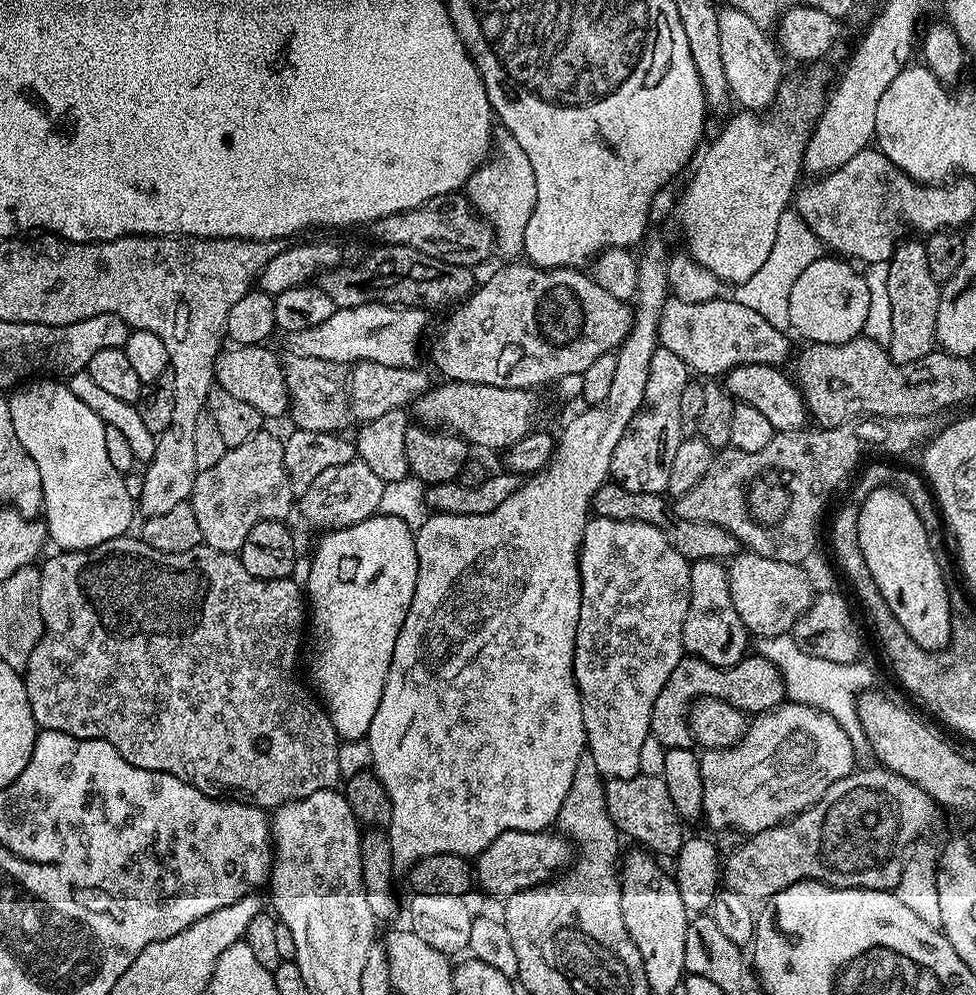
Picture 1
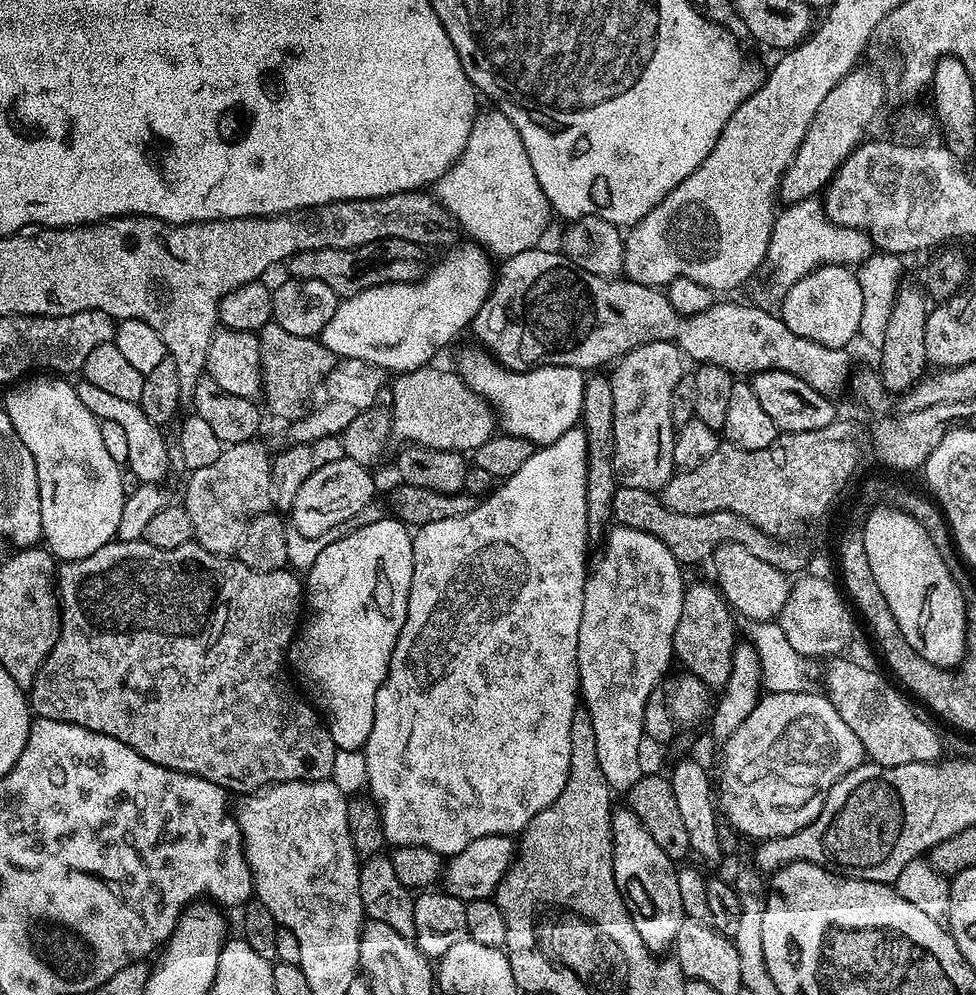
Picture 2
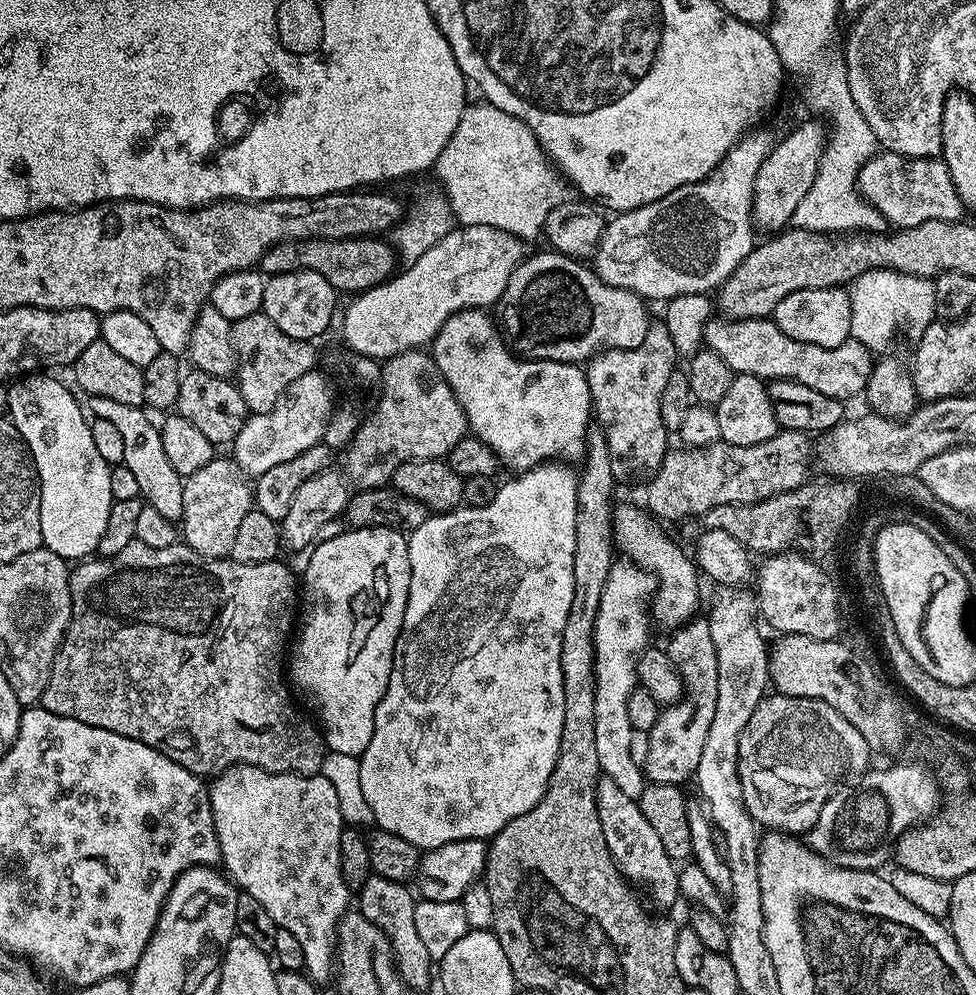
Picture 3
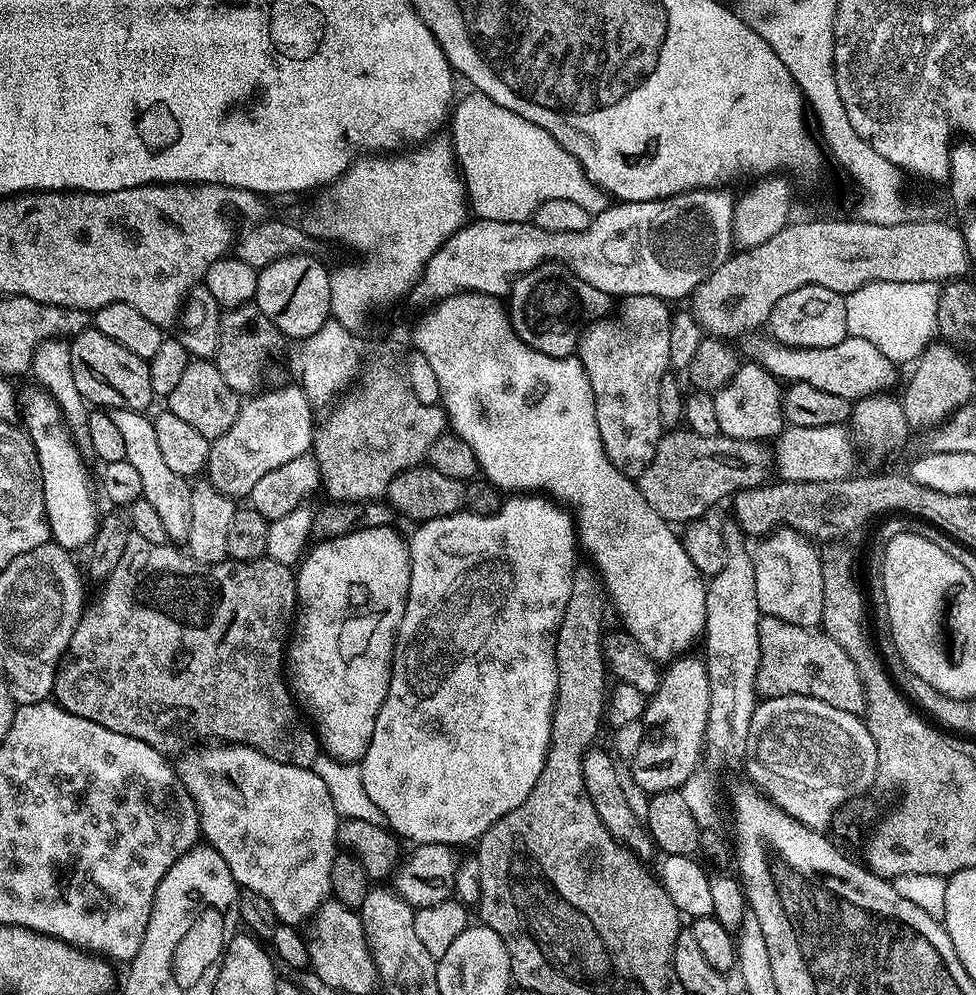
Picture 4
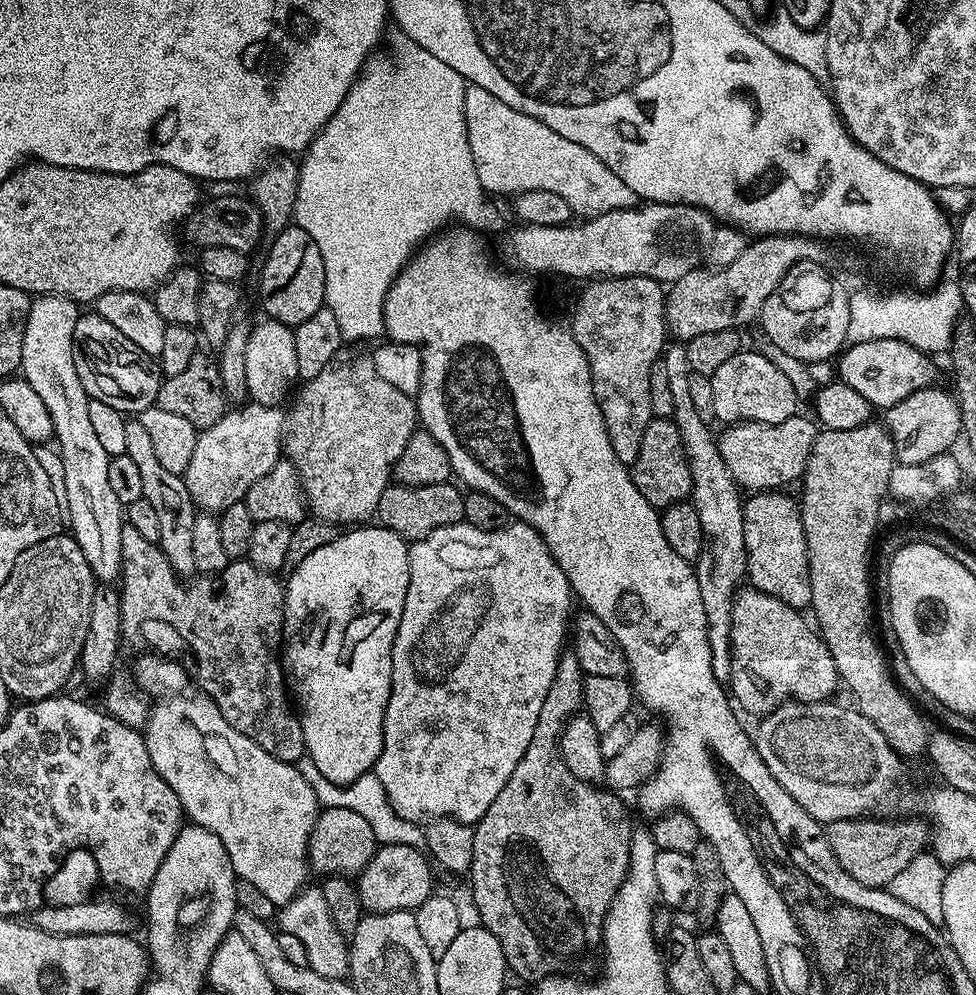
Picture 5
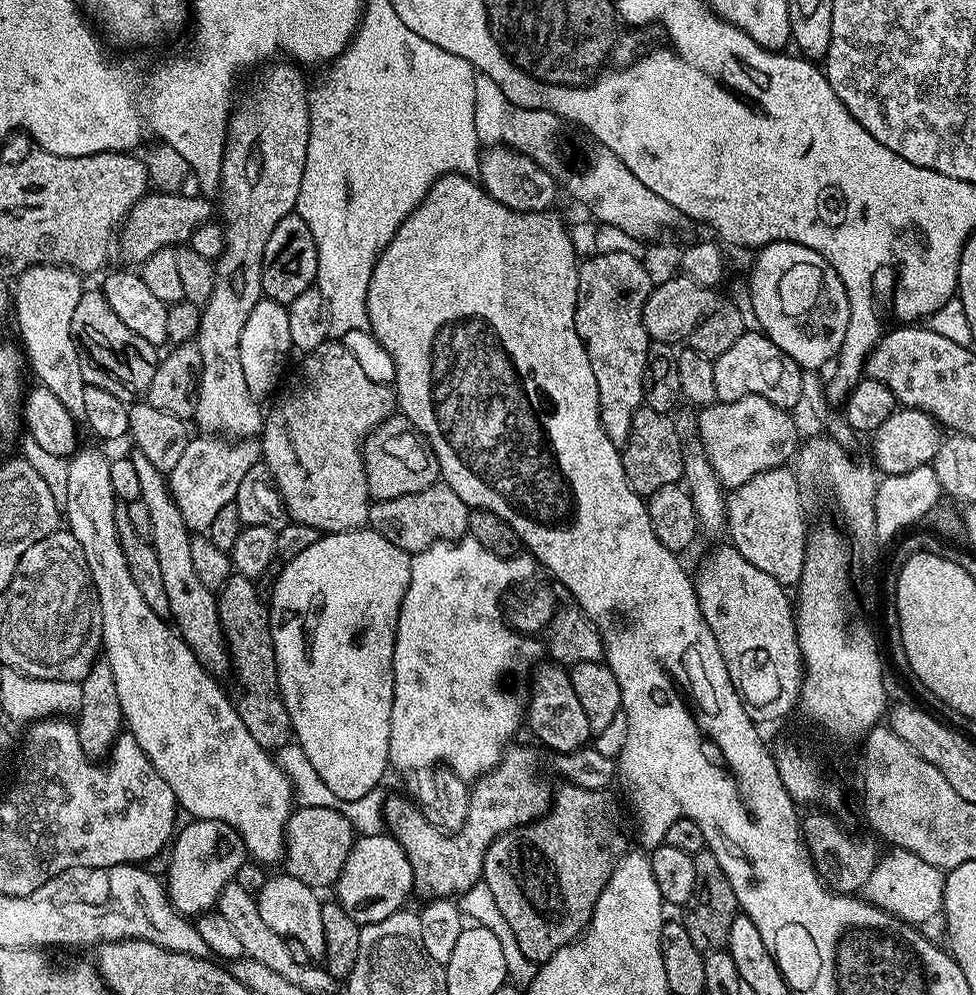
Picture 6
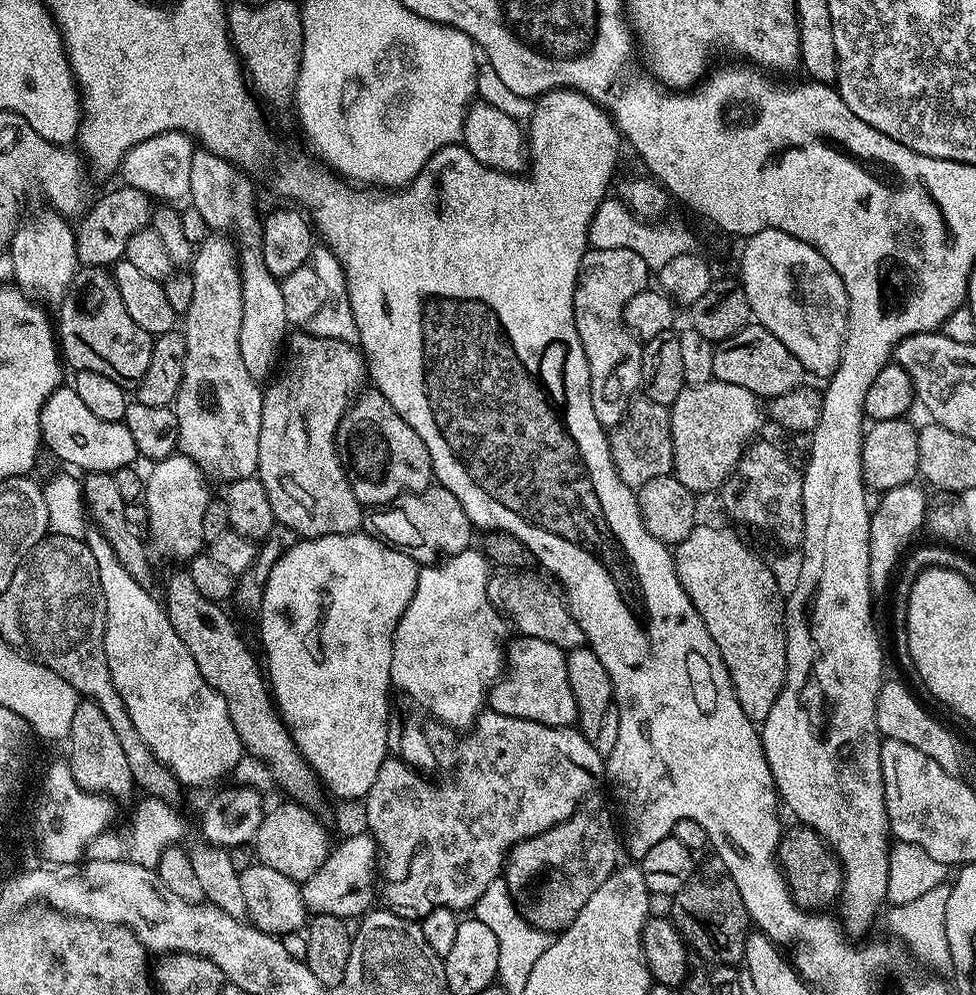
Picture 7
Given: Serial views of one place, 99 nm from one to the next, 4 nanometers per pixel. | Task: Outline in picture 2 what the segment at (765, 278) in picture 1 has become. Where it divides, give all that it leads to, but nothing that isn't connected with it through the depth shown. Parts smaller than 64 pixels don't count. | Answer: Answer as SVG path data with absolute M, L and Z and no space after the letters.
M817 197L800 200L798 204L783 207L773 220L766 257L767 265L772 270L770 288L777 294L783 294L794 282L808 276L815 267L824 267L826 264L859 266L875 250L875 244L867 232L829 222L823 203Z

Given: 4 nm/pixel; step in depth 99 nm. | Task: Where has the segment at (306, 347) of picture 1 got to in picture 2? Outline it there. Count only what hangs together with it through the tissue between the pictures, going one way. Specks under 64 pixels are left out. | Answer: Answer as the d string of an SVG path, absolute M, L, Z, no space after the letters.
M464 243L445 251L441 255L444 257L412 284L383 284L343 297L334 310L334 318L320 332L320 343L337 357L364 360L392 374L425 367L439 348L446 347L471 325L492 293L493 257L479 243Z

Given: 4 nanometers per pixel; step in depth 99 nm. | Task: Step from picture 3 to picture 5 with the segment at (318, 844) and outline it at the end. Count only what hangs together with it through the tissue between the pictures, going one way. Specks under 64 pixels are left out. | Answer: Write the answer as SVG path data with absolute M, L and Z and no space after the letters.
M159 654L144 655L148 656L140 656L136 660L134 683L144 693L145 697L151 698L154 701L148 709L148 718L145 720L142 729L144 745L150 754L150 762L154 766L154 770L164 779L166 786L170 786L170 790L174 790L174 794L178 794L178 802L184 807L185 817L191 823L210 830L210 834L218 834L222 846L226 846L226 854L230 858L232 868L239 879L250 882L251 885L258 886L262 890L262 894L266 898L270 898L270 901L275 906L283 906L290 903L302 891L305 885L309 883L308 839L310 838L312 827L318 815L318 792L314 787L313 781L311 779L307 780L299 772L299 767L296 764L287 764L270 754L266 754L266 750L262 750L262 746L258 746L258 742L246 738L246 734L238 734L238 730L234 730L234 726L230 726L230 722L226 722L226 718L222 718L222 710L218 710L215 702L197 689L192 677L188 675L187 670L177 660L170 660L167 656Z

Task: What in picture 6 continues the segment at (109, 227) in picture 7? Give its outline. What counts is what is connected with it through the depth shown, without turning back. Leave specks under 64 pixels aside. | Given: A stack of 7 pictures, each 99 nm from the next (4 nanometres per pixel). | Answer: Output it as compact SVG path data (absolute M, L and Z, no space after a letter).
M151 191L145 194L140 201L132 205L126 219L122 224L122 231L118 236L118 244L120 240L120 256L125 260L125 265L139 266L144 263L144 259L150 254L154 254L163 248L175 249L177 246L184 246L189 243L194 234L194 230L198 230L198 226L209 223L213 219L212 206L198 196L182 196L183 194L165 194L161 191Z

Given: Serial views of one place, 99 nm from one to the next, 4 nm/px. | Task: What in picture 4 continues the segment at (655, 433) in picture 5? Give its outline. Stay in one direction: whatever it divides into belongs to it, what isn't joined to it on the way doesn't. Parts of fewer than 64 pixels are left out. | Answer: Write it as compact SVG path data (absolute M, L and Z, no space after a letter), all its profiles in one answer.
M677 426L661 435L650 464L638 478L640 493L661 518L673 526L683 526L689 520L707 517L718 500L765 483L770 476L770 456L763 448L755 440L694 434Z

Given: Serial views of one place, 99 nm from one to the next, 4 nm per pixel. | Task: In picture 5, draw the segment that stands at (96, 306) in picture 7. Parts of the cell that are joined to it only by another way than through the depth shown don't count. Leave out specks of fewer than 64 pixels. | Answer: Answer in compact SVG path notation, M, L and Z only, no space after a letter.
M95 314L80 315L74 326L74 347L78 378L82 378L82 386L91 399L106 402L106 406L114 406L114 410L125 414L139 414L155 405L162 383L162 373L157 361L142 350L138 350L138 346L134 346L134 342L124 337L113 324L106 322L106 318Z

